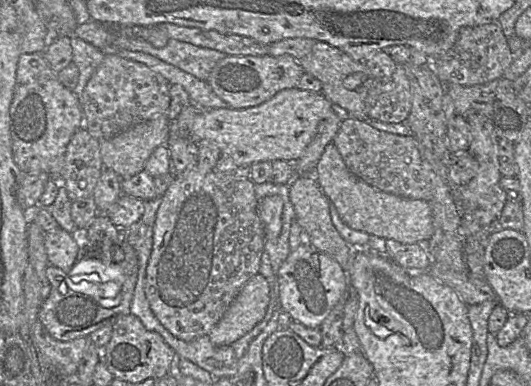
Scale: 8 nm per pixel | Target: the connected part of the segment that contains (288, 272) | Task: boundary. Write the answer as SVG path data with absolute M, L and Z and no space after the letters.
M311 244L290 251L279 269L279 297L282 311L308 328L319 328L348 287L348 273L332 257Z

